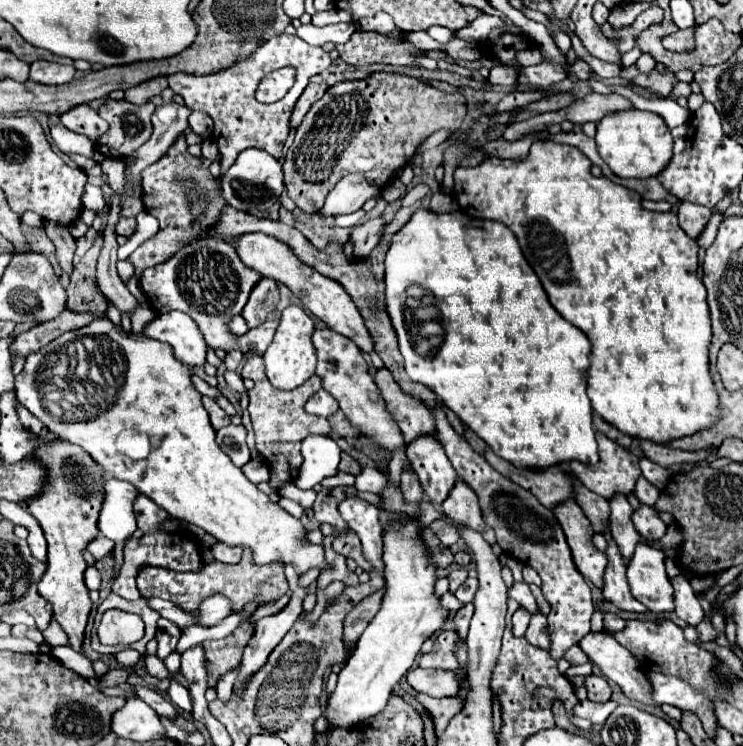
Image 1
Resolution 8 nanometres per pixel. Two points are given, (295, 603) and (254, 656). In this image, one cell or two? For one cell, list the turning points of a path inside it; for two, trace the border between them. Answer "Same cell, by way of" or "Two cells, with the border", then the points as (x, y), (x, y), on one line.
Same cell, by way of (274, 630)

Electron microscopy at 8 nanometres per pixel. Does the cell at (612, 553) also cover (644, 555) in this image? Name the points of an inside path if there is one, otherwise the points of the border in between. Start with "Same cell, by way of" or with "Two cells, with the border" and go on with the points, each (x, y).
Two cells, with the border (628, 562), (628, 565), (626, 566), (626, 576), (630, 585), (631, 593), (638, 602), (641, 602), (643, 605), (645, 605), (648, 611)

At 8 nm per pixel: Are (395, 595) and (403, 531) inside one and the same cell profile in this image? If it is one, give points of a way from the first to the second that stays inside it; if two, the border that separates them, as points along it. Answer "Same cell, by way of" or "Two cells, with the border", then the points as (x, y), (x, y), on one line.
Same cell, by way of (398, 592)

